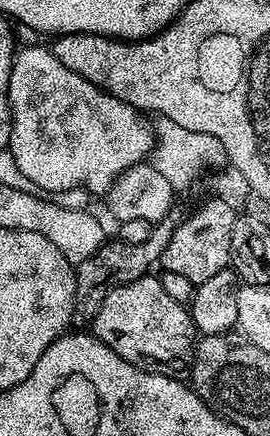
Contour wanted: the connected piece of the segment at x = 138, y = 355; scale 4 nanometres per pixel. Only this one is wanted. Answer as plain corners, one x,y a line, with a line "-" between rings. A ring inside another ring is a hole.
156,274
144,275
109,293
92,319
92,334
119,353
123,361
144,371
155,371
159,375
181,373
177,371
184,367
186,370
192,364
199,332
193,325
190,308
174,301

